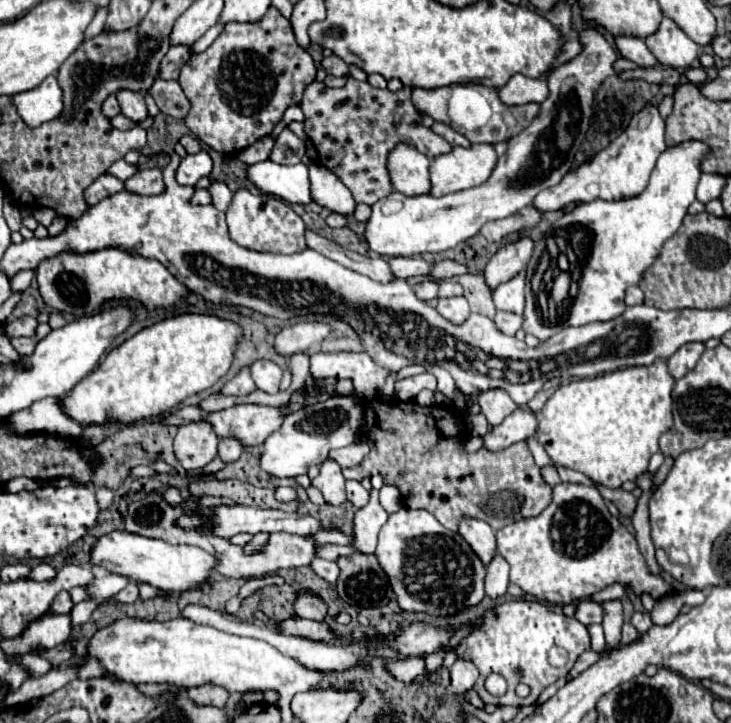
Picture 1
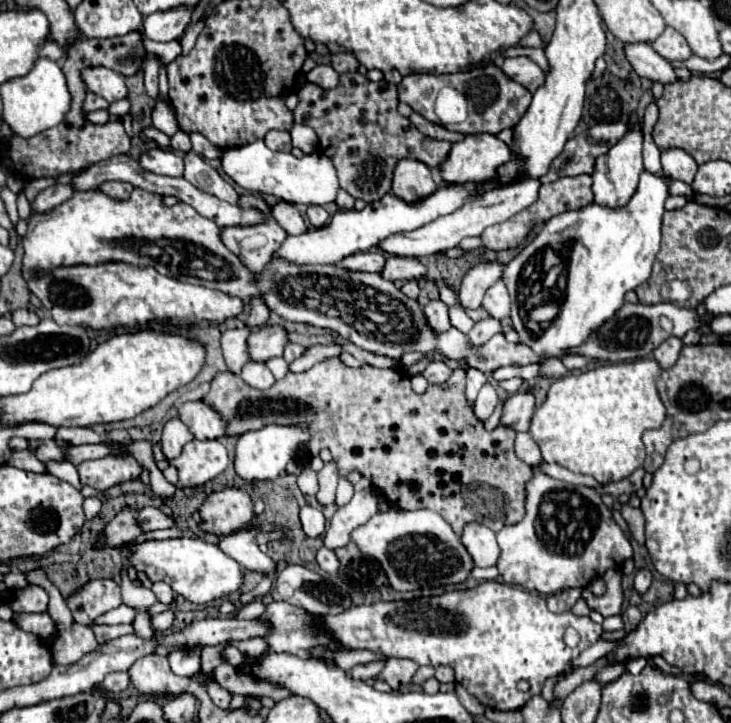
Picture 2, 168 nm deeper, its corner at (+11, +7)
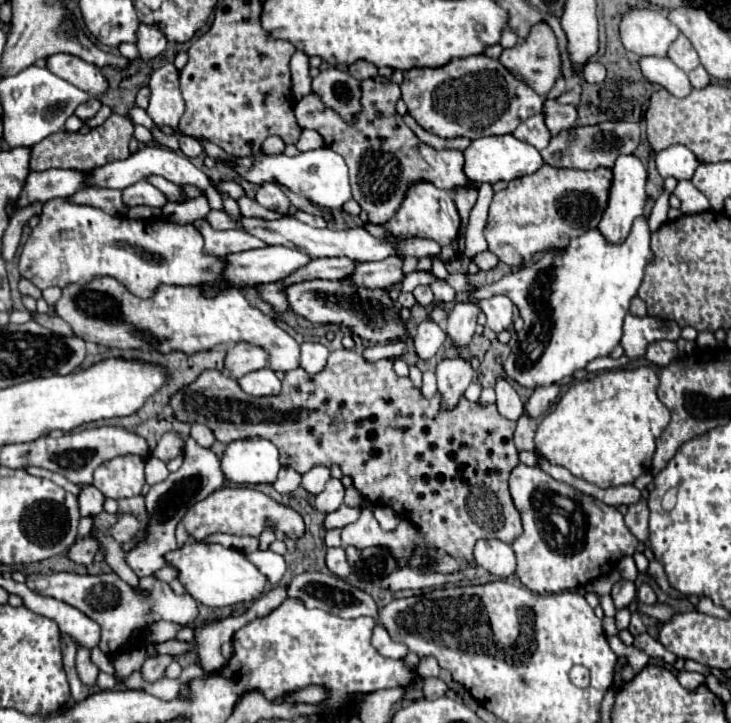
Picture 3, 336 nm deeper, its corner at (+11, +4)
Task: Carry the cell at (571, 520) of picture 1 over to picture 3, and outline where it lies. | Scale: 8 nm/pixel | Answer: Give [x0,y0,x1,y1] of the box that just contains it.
[509,465,639,595]

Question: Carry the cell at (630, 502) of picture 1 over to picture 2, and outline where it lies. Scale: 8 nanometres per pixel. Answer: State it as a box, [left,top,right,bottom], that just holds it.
[621,504,645,544]

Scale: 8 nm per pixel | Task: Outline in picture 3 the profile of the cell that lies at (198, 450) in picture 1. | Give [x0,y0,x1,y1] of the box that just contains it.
[153,431,185,463]

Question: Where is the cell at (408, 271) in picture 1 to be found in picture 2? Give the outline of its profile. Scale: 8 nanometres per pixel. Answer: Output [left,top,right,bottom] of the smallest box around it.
[335,252,385,272]

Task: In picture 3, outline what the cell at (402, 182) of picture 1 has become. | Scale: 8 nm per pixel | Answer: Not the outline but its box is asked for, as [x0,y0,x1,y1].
[385,181,459,247]

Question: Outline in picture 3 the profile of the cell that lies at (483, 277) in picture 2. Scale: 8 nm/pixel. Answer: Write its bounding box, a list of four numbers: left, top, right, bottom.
[447,299,481,345]

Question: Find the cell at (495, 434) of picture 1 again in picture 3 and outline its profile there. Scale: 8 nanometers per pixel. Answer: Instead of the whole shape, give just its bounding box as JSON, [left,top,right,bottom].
[525,385,559,419]

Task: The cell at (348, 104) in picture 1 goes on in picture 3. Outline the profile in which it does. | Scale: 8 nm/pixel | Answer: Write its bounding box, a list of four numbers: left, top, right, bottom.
[295,79,469,223]

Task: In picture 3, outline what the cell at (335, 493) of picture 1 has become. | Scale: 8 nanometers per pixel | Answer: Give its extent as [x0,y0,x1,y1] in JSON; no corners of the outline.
[315,479,345,513]

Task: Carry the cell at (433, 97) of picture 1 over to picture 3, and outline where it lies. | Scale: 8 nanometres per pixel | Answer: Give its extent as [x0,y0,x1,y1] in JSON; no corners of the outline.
[401,55,543,137]

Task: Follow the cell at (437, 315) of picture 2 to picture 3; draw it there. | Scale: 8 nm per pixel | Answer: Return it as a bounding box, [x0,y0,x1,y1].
[413,319,447,359]

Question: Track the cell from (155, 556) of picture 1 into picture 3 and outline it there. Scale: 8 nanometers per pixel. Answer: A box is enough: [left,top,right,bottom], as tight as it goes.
[165,541,267,607]

